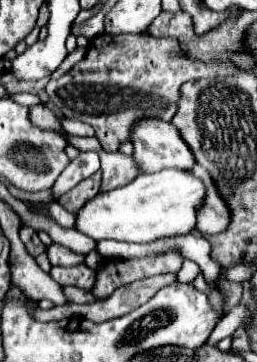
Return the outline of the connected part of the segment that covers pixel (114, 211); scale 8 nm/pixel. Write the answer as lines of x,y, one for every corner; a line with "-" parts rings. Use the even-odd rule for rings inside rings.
166,168
154,174
142,174
138,176
134,182
130,182
128,186
104,192
94,196
80,212
78,212
78,220
76,220
76,230
94,238
94,240
120,240
120,242
152,242
158,238
170,238
170,236
184,236
188,232
192,232
196,228
196,212
204,202
204,182
200,178
196,178
192,172
188,170
180,170
180,168

